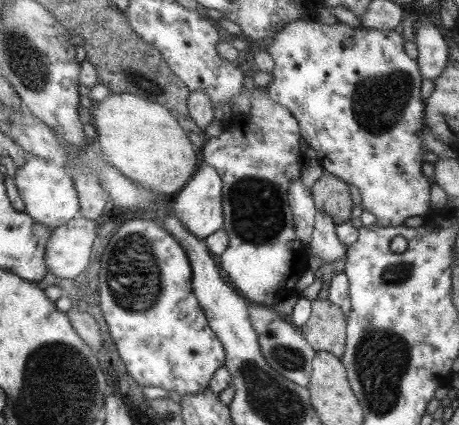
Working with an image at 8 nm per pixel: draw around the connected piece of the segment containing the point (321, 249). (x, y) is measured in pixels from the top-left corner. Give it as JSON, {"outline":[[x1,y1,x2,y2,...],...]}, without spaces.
{"outline":[[317,213,315,231,313,232,310,253,320,257,323,263,341,261,343,256,347,257,347,246,341,243,336,234,336,223,327,213]]}

